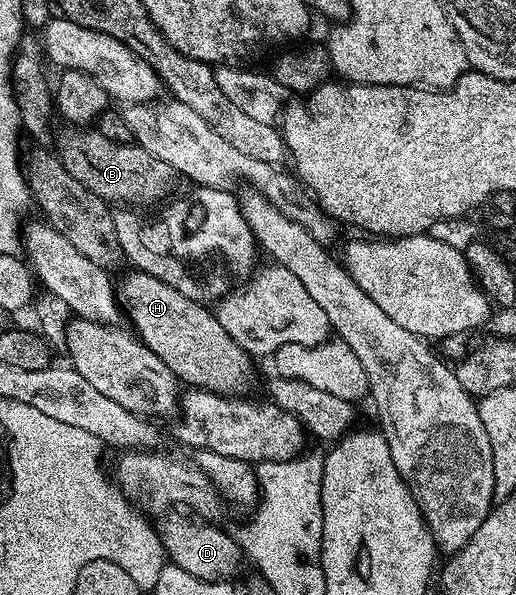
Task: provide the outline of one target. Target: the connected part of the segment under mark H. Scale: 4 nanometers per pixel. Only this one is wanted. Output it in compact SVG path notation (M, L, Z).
M128 270L121 280L115 281L114 287L119 311L128 315L127 323L134 329L135 335L146 347L154 350L162 362L166 362L181 385L217 392L223 396L243 397L247 393L244 391L252 384L253 357L244 352L242 346L230 338L230 334L226 334L222 322L218 322L215 311L209 305L199 304L194 298L186 298L186 294L178 294L174 286L166 286L166 282L154 278L154 274L135 270Z

